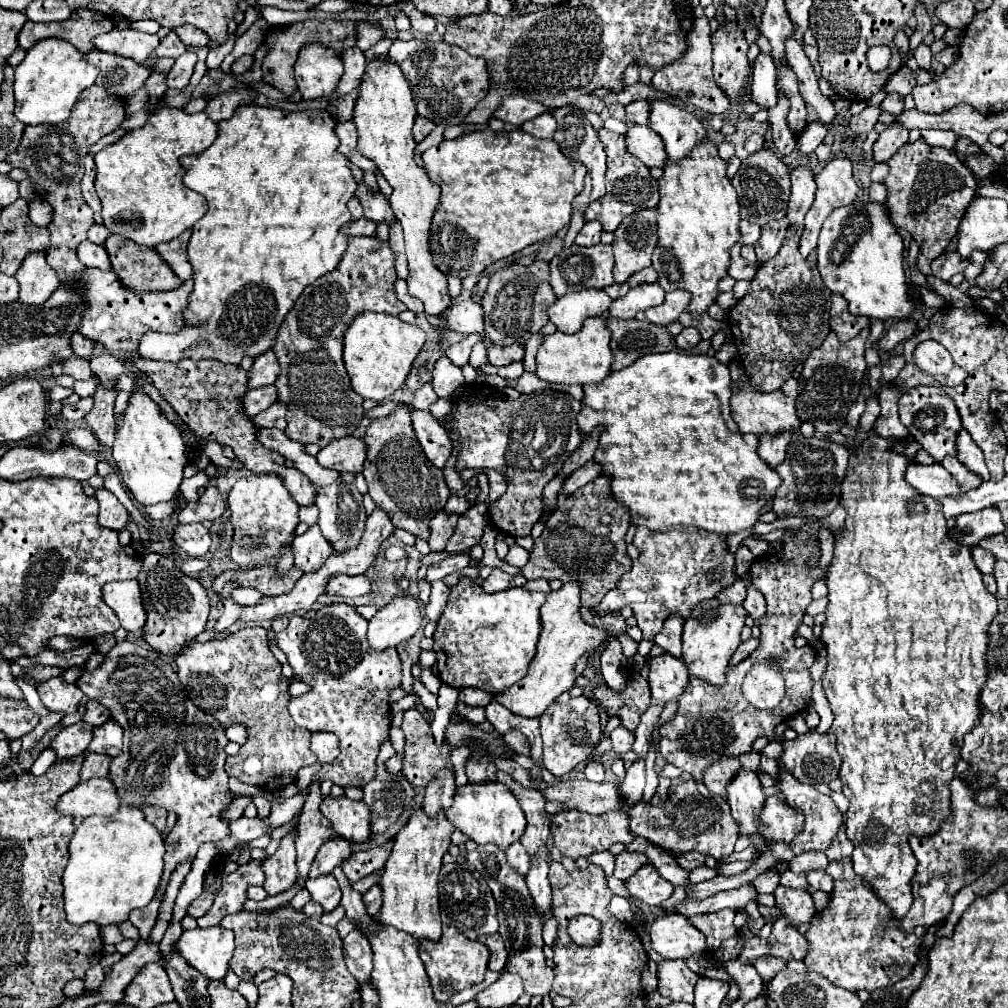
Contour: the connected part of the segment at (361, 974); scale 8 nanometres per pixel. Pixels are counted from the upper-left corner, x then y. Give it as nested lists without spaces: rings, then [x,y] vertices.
[[[351,931],[345,939],[343,939],[343,955],[345,955],[345,963],[349,973],[357,979],[359,985],[363,985],[373,969],[373,953],[371,953],[371,945],[369,941],[359,933],[359,931]]]

